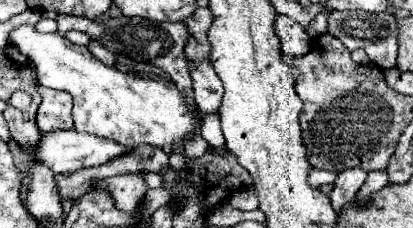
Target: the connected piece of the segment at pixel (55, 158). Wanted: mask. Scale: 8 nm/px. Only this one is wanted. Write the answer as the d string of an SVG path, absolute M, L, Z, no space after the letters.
M62 130L62 132L44 134L40 144L36 146L36 158L40 158L48 168L52 168L58 174L76 172L76 170L92 168L92 166L102 166L102 164L106 164L114 158L120 158L128 152L130 152L128 146L116 144L112 140L104 140L100 136L88 136L88 134L76 132L76 130Z

